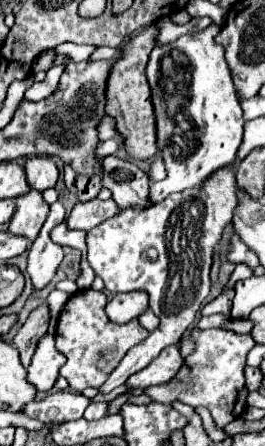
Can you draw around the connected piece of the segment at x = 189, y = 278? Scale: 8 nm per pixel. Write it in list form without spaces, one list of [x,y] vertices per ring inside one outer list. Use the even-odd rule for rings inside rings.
[[[226,167],[216,171],[202,189],[188,189],[182,193],[172,193],[164,203],[156,203],[148,209],[124,209],[112,219],[100,223],[92,231],[88,231],[88,263],[94,269],[94,273],[104,281],[106,291],[110,293],[128,293],[128,291],[146,291],[150,295],[150,309],[160,317],[160,325],[156,331],[152,331],[142,343],[134,345],[120,365],[108,375],[106,383],[100,387],[100,393],[110,393],[112,389],[120,387],[132,373],[144,369],[158,353],[182,339],[182,335],[192,327],[198,309],[202,307],[204,299],[210,293],[210,267],[212,267],[212,253],[216,243],[222,237],[222,231],[226,223],[232,221],[232,211],[238,203],[236,199],[238,187],[236,187],[236,169]]]

